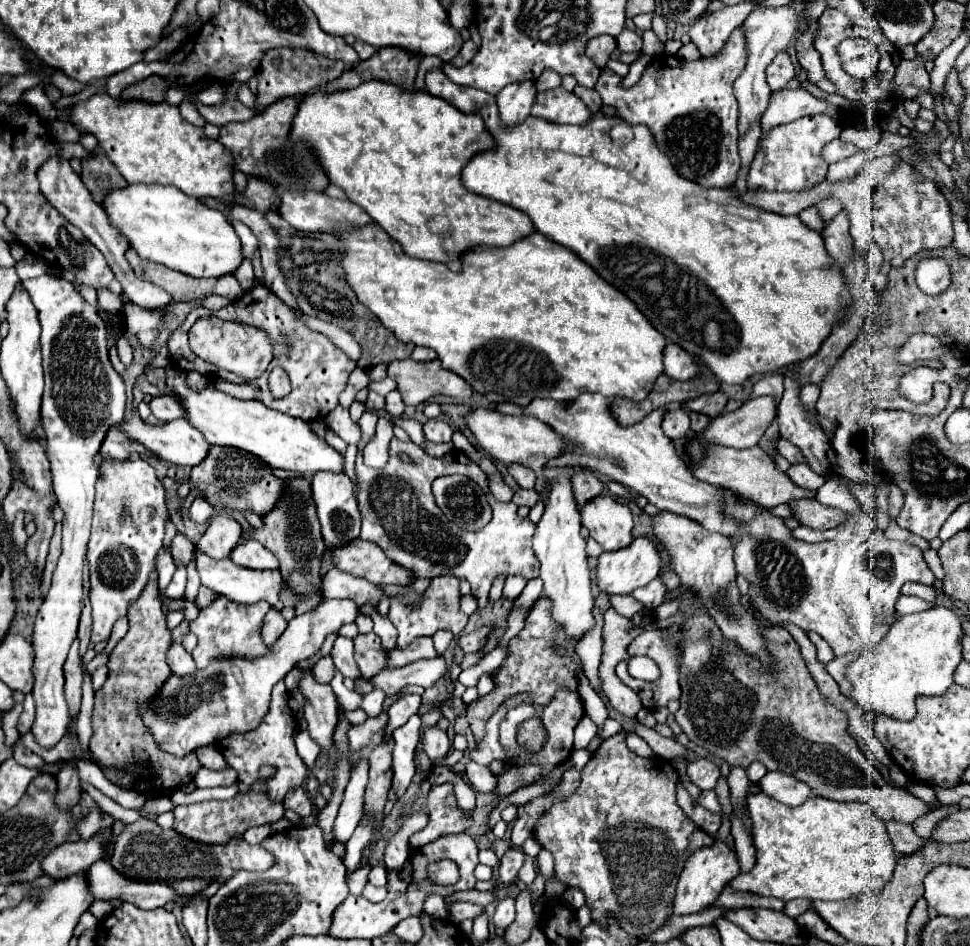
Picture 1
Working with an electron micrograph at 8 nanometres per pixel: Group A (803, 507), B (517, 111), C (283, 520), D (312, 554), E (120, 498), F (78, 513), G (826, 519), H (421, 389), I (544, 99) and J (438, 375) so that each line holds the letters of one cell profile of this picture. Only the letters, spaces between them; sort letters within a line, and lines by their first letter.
A G
B
C D
E
F
H J
I

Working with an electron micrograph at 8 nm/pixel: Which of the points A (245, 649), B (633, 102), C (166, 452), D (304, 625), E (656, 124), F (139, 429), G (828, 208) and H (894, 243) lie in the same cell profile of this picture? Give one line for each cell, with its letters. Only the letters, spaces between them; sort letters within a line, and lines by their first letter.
A
B E
C F
D
G
H

